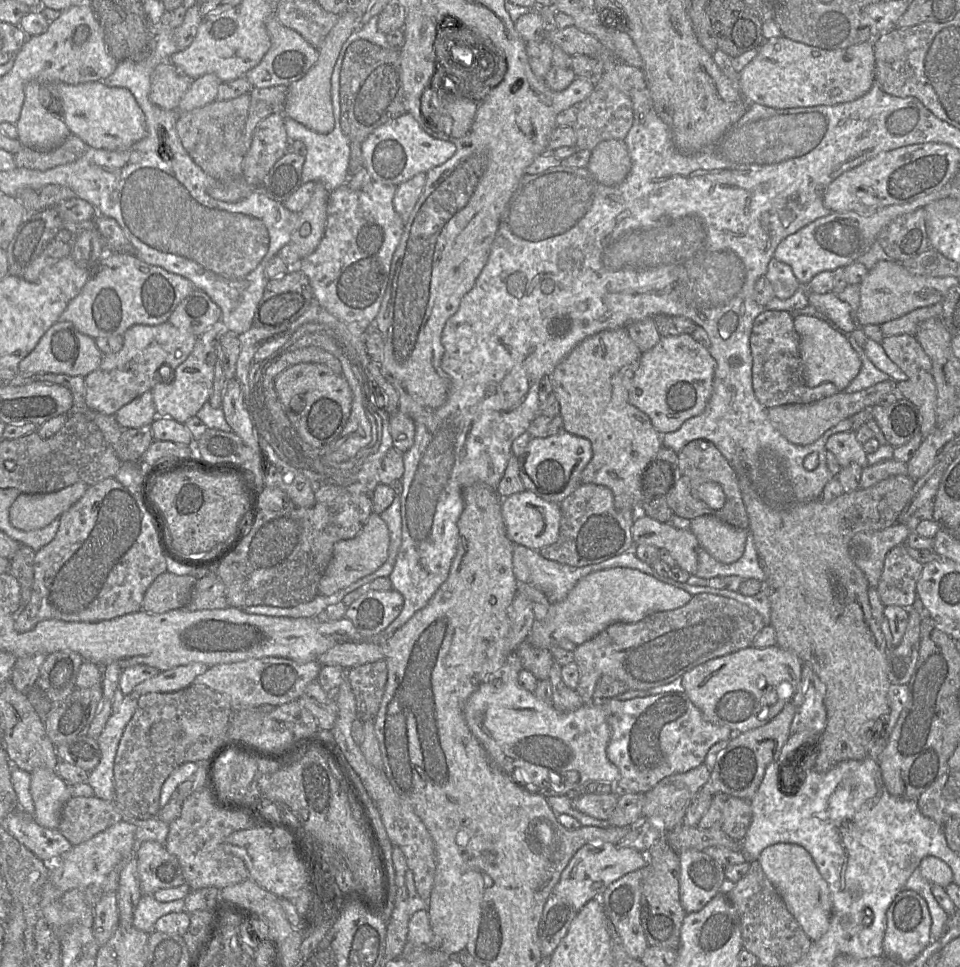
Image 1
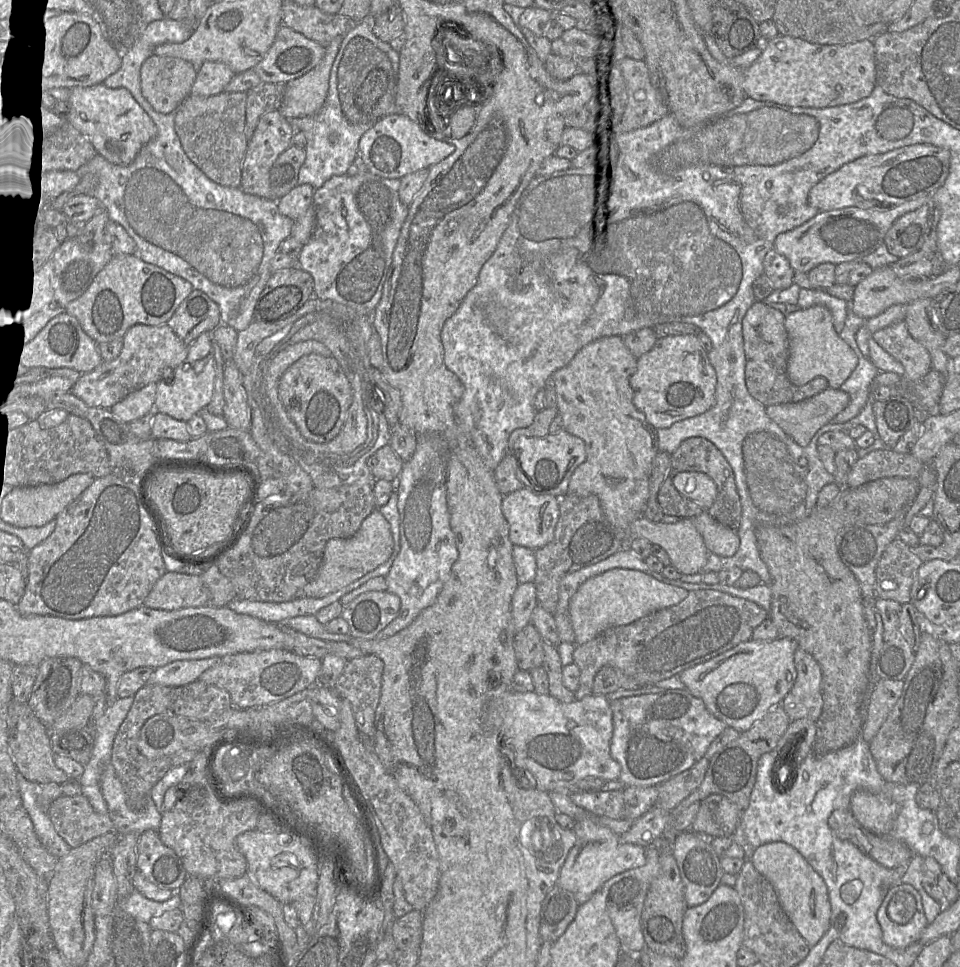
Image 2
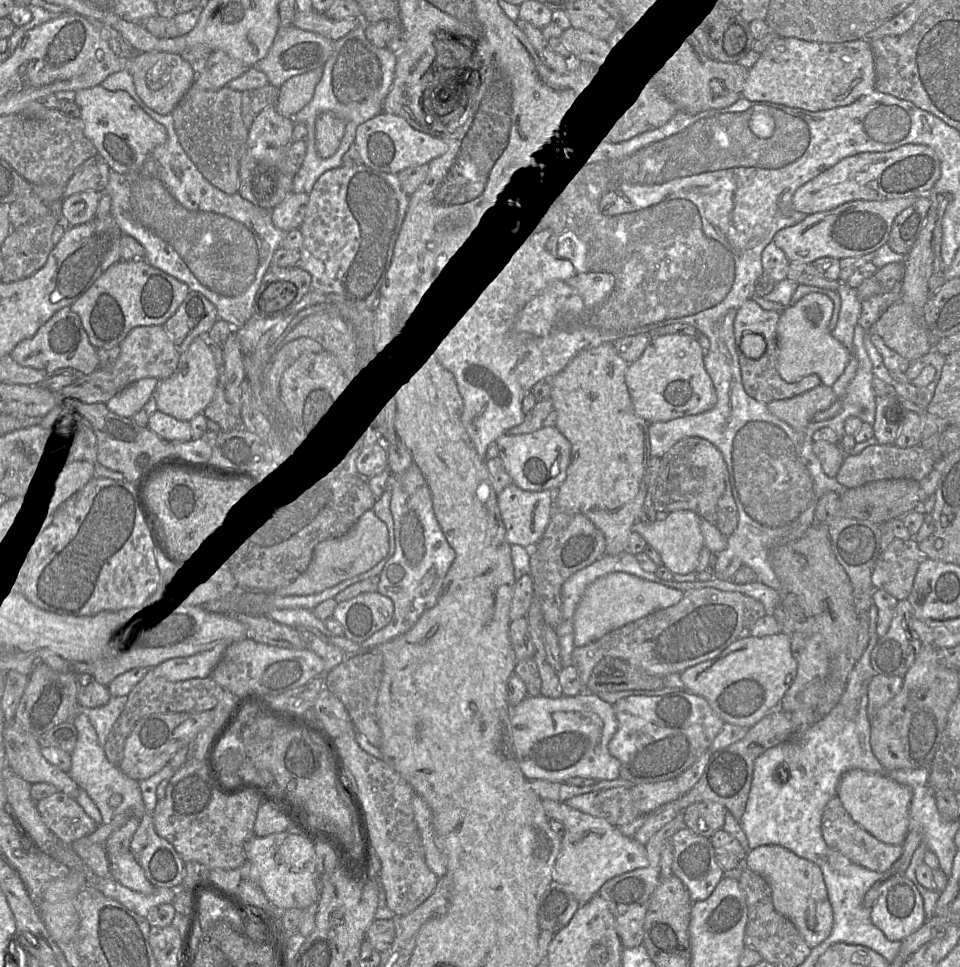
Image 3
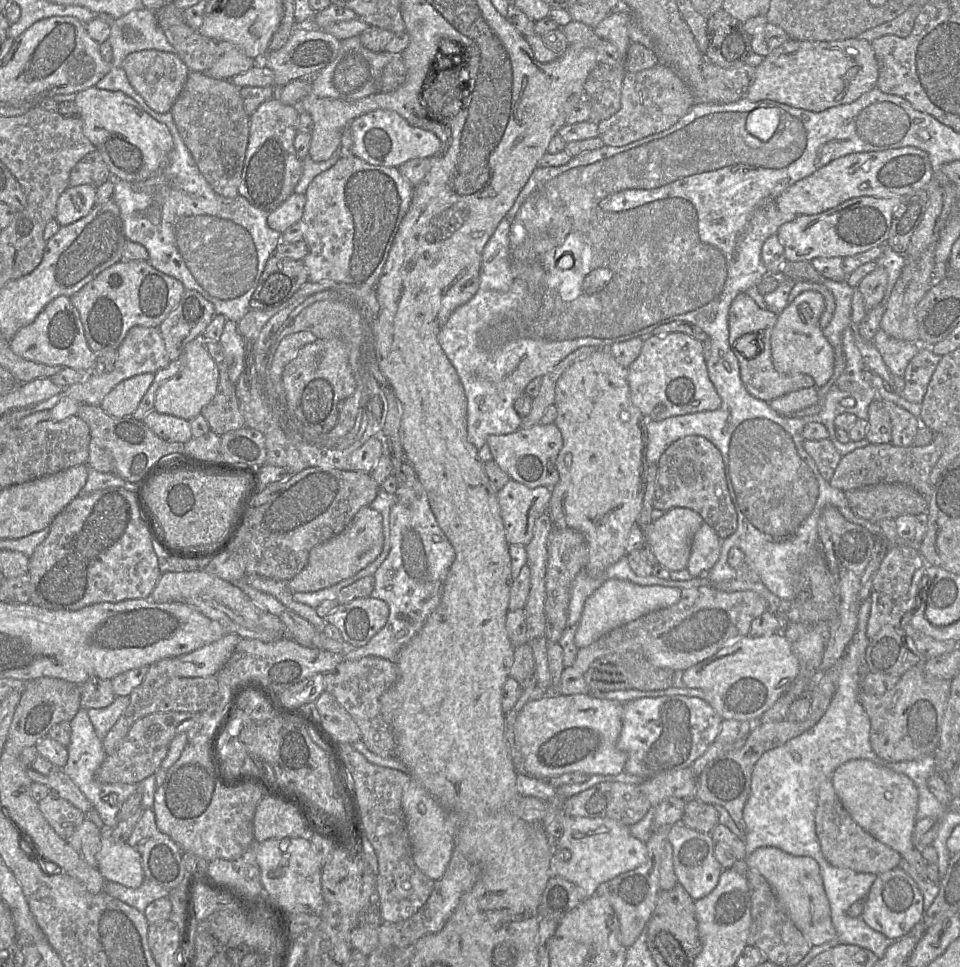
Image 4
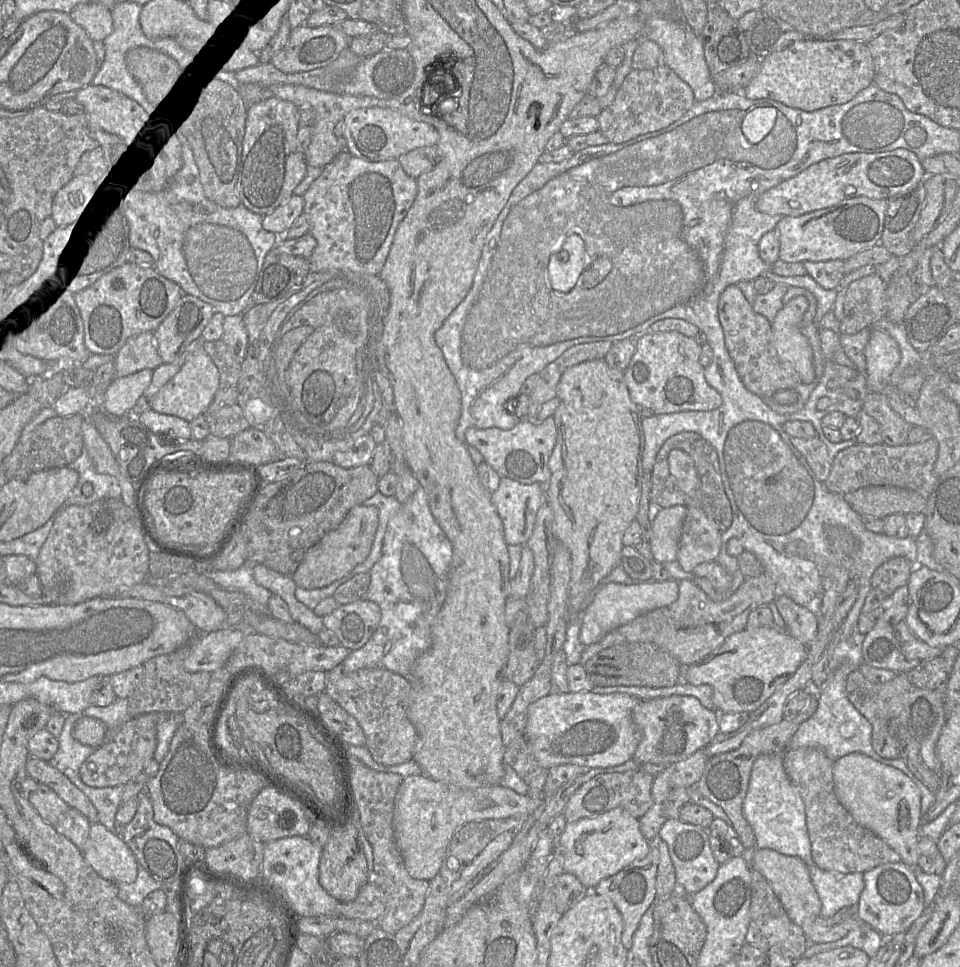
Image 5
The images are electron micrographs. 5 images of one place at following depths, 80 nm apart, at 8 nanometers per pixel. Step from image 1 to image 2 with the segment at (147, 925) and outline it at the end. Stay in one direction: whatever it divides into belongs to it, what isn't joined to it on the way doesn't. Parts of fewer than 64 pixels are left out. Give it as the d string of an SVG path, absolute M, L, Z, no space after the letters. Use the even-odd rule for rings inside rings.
M134 890L128 897L118 901L118 906L132 917L146 922L154 916L159 916L166 911L174 910L182 904L178 892L173 892L171 898L158 902L146 898L144 895Z

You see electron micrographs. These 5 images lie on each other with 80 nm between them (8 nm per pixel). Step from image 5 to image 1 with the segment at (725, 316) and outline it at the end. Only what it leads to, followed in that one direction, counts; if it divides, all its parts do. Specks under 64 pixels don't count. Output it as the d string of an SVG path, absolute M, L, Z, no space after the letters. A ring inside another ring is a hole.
M764 309L754 320L750 335L750 350L752 354L752 386L758 401L766 408L786 404L809 404L829 397L839 390L831 382L809 387L804 383L803 368L799 353L799 336L794 328L794 316L788 311Z

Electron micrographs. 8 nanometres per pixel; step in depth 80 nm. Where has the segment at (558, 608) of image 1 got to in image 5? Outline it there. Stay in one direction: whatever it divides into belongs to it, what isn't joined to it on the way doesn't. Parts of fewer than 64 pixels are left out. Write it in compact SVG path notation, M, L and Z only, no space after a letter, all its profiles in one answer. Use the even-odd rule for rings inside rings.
M670 578L664 581L649 580L633 584L615 582L606 584L585 610L579 633L581 643L590 645L609 631L629 623L636 617L673 603L679 595L678 581Z

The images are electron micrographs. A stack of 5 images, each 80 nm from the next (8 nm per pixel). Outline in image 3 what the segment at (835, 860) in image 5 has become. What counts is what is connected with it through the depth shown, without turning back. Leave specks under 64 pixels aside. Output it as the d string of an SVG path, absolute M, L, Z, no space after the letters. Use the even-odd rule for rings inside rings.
M838 796L833 797L824 808L821 831L830 848L837 850L851 862L879 873L887 872L903 853L903 844L883 843L858 825L845 810Z

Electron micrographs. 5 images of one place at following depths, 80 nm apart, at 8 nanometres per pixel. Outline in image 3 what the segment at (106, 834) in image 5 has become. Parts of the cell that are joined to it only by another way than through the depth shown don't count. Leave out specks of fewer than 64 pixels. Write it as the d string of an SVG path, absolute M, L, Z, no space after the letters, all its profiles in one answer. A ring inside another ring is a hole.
M131 851L110 855L109 862L111 877L121 885L145 895L155 891Z

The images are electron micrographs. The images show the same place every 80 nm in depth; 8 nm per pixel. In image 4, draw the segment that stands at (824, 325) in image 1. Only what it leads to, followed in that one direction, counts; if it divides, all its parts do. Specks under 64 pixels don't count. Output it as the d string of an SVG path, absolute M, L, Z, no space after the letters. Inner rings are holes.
M803 292L778 314L771 334L771 355L775 369L784 374L809 375L814 379L816 388L825 386L834 370L834 348L820 325L824 309L825 302L820 293Z

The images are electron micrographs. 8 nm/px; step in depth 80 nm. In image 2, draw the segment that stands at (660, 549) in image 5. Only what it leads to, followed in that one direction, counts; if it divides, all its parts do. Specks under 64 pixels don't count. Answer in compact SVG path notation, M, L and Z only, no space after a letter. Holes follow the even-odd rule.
M638 517L630 526L632 537L642 537L661 546L669 555L671 565L682 574L701 572L709 551L691 518L676 523L652 522Z

